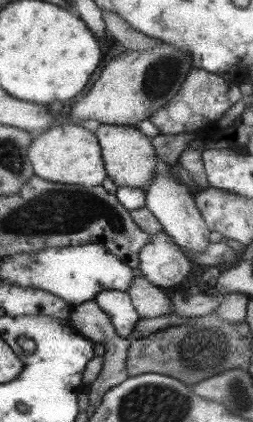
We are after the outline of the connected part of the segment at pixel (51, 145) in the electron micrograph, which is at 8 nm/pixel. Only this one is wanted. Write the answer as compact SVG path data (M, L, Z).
M71 123L40 131L29 145L28 156L35 167L35 176L51 182L92 187L104 185L108 178L103 148L92 126Z

